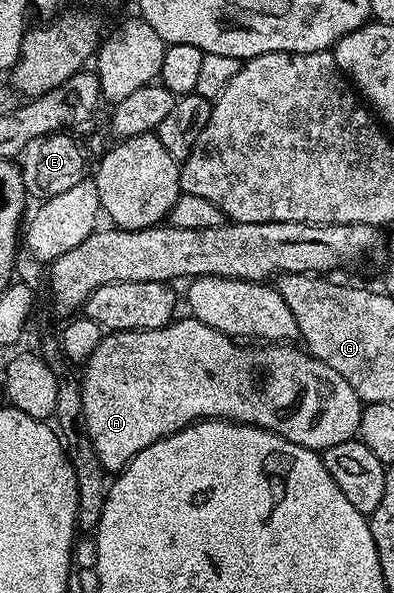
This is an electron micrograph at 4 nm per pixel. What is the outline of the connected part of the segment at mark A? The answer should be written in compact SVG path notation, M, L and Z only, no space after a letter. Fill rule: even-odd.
M185 315L182 321L174 319L168 325L158 329L128 329L118 333L106 332L88 361L84 362L85 374L81 373L79 377L82 395L81 421L84 433L90 437L91 443L94 444L95 454L99 457L99 463L106 471L120 471L128 465L131 459L135 459L135 455L139 455L139 451L151 447L151 443L169 437L183 427L194 425L196 421L210 419L224 419L235 421L239 425L254 425L260 429L270 429L272 433L279 434L280 437L291 443L302 445L314 451L324 451L335 447L335 443L354 440L359 431L359 419L363 408L361 397L355 395L355 387L351 387L351 383L347 383L347 379L343 379L343 375L339 375L339 371L331 371L331 367L327 367L327 363L323 363L304 348L298 347L296 349L297 347L293 343L238 344L234 338L228 337L226 333L215 331L215 327L207 327L192 315Z

